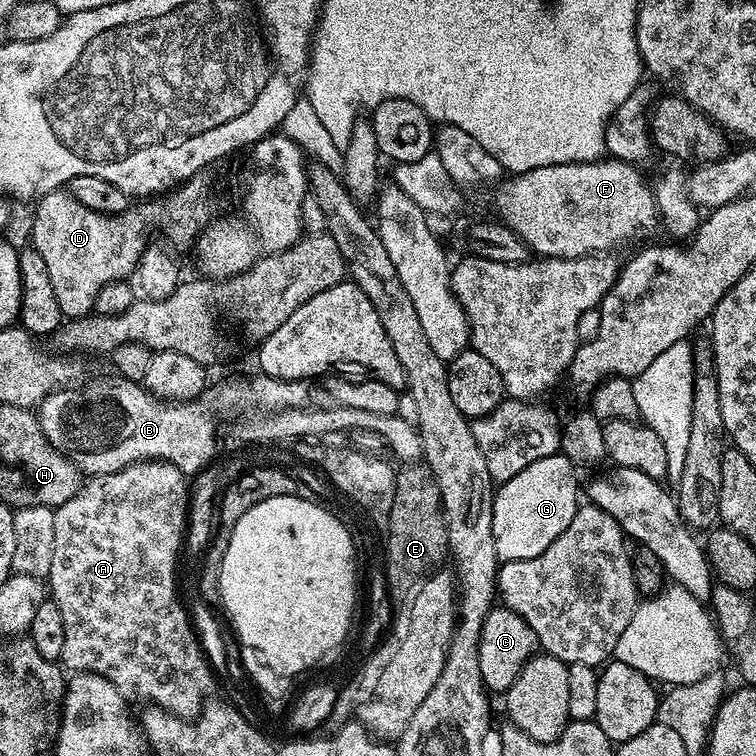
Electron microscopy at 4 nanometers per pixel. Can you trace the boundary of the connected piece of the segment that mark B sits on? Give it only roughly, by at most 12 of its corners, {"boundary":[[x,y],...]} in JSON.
{"boundary":[[123,378],[52,392],[42,434],[85,477],[217,459],[201,402]]}

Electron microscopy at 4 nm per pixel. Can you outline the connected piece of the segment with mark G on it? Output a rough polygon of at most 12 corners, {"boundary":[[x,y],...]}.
{"boundary":[[530,462],[492,497],[498,558],[538,558],[570,526],[576,472]]}

